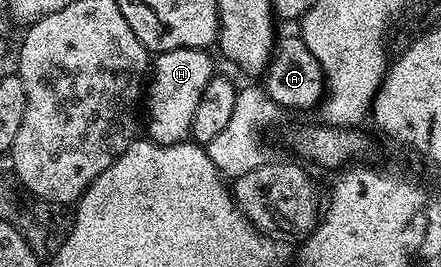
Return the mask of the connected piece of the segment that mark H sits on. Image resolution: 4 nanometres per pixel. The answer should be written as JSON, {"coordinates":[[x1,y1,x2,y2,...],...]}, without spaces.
{"coordinates":[[176,49,156,54,151,61,151,76,147,81,148,140,160,145,174,145,192,134,195,107,212,77,213,57,209,49]]}

